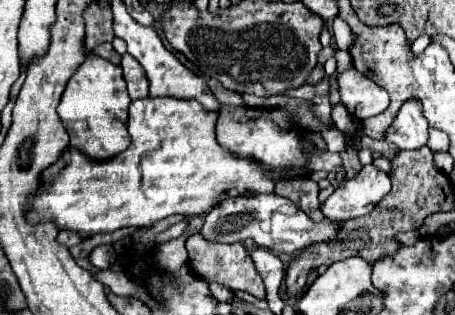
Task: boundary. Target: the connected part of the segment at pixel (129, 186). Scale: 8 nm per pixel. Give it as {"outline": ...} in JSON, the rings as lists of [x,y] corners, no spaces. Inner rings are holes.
{"outline":[[[146,97],[146,99],[140,99],[140,101],[134,101],[130,105],[130,117],[128,117],[128,131],[130,131],[130,147],[110,159],[102,159],[102,161],[96,161],[88,155],[84,155],[80,149],[76,147],[68,147],[64,149],[64,157],[60,155],[58,163],[48,167],[40,179],[40,185],[38,185],[38,191],[34,195],[34,203],[32,203],[32,209],[24,215],[26,221],[30,221],[32,225],[38,225],[38,223],[54,223],[58,227],[58,231],[62,229],[68,229],[68,231],[76,231],[78,235],[82,237],[92,237],[96,233],[112,233],[116,229],[122,229],[122,227],[144,227],[144,225],[152,225],[164,217],[170,217],[174,213],[180,213],[184,217],[192,217],[192,215],[202,215],[202,213],[208,213],[214,205],[218,205],[220,201],[224,201],[226,197],[238,197],[238,195],[244,195],[246,191],[256,191],[256,193],[272,193],[274,191],[274,181],[270,181],[268,177],[262,175],[262,165],[254,159],[240,159],[236,155],[232,155],[230,151],[222,149],[218,143],[216,143],[216,133],[214,133],[214,125],[216,125],[216,119],[218,119],[218,113],[208,113],[198,101],[180,101],[180,99],[174,99],[174,97]]]}

